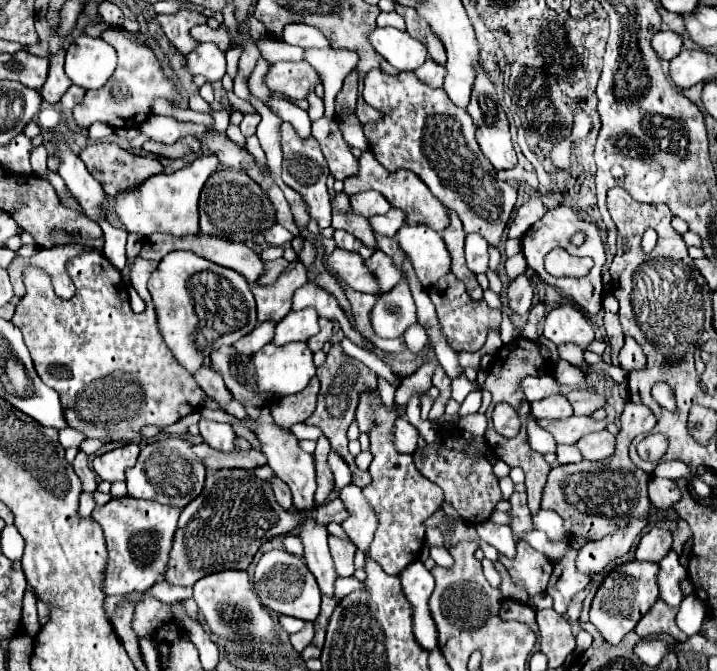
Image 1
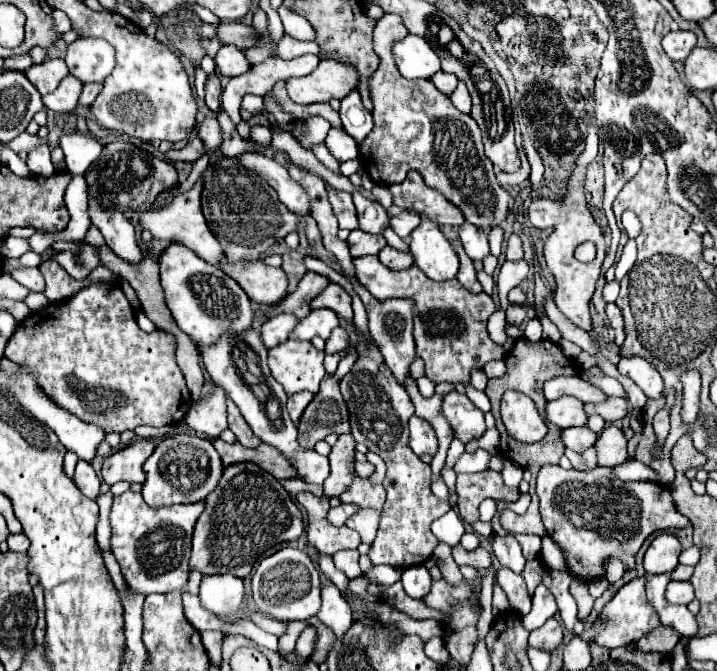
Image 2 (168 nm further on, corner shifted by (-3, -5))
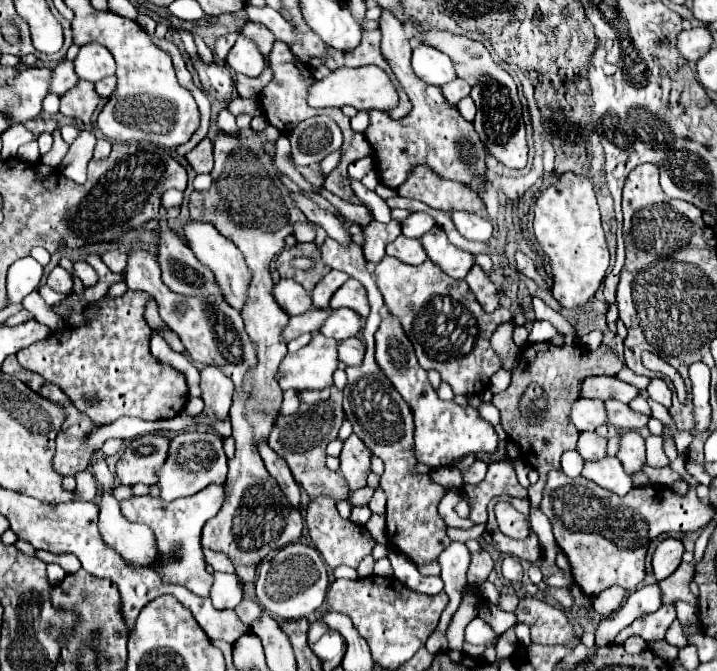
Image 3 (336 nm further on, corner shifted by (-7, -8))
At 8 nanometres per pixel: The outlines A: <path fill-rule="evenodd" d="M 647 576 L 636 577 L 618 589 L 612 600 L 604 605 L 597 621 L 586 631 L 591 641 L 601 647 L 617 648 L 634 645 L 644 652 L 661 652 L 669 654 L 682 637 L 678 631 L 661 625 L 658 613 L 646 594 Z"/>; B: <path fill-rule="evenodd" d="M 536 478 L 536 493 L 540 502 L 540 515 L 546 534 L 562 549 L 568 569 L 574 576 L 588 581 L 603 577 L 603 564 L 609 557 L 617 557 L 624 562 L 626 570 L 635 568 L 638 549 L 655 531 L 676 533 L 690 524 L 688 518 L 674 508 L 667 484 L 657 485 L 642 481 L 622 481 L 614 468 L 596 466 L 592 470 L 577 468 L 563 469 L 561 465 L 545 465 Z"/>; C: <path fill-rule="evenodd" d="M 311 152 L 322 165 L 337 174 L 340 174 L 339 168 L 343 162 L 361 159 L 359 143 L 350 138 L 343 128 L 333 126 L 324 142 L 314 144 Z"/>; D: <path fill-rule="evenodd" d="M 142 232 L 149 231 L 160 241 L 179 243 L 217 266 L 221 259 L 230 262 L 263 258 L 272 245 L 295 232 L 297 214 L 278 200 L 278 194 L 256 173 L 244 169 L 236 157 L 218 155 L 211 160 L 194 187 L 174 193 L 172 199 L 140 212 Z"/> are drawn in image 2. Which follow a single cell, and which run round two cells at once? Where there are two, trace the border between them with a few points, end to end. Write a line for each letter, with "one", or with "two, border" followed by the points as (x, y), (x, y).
A: two, border (660, 625), (646, 632), (633, 644)
B: one
C: two, border (324, 142), (327, 150), (340, 164)
D: two, border (203, 176), (200, 193), (201, 212), (207, 227), (217, 240), (225, 257)

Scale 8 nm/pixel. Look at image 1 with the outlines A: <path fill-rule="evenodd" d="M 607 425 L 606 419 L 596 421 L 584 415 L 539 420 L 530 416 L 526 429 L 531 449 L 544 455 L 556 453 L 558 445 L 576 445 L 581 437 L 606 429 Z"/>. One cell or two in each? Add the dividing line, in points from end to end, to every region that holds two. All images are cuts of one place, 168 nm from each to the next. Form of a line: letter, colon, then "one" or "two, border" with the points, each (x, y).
A: two, border (536, 420), (542, 428), (551, 434), (557, 445)

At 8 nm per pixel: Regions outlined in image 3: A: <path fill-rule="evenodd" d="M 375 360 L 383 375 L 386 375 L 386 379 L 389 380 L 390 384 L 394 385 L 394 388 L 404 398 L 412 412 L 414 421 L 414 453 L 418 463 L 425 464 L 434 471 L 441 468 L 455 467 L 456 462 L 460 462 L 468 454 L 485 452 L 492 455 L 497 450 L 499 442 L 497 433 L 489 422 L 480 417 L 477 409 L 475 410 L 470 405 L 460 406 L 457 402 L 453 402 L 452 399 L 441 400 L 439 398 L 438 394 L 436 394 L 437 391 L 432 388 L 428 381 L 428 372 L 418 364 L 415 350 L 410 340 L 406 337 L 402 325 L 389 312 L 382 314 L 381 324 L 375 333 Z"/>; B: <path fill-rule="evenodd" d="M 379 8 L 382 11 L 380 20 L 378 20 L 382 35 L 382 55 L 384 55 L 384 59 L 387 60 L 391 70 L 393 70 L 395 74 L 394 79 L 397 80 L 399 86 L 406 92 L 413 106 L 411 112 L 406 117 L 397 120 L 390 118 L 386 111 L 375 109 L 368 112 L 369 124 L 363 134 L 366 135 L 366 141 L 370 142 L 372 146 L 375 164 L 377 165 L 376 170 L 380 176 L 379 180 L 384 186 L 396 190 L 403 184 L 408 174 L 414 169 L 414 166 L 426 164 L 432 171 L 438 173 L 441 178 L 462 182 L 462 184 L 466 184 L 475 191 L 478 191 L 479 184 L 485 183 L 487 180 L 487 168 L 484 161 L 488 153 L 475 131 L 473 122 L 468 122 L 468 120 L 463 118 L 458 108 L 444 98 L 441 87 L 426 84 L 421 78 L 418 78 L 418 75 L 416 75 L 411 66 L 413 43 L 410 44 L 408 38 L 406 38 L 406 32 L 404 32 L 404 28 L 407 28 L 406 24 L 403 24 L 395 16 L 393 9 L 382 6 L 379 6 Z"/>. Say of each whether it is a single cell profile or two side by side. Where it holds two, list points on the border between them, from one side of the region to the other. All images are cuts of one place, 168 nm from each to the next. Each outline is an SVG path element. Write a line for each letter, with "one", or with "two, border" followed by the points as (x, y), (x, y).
A: one
B: one

